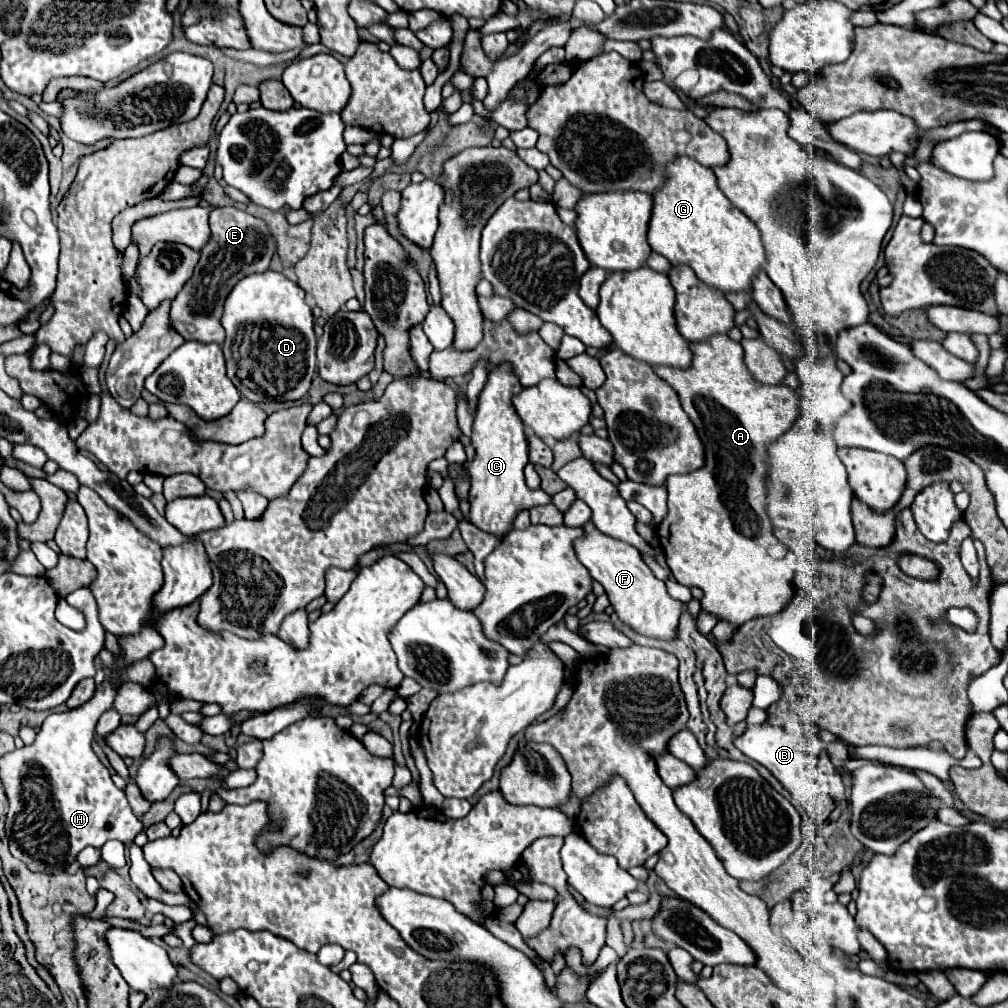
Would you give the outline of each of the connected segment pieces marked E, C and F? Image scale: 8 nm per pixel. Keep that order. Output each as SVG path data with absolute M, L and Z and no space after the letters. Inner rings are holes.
M236 207L212 209L208 225L210 225L210 239L200 249L200 261L194 269L194 275L172 299L170 325L176 333L182 335L184 341L222 343L224 331L220 325L220 317L226 295L232 291L234 283L238 283L246 275L264 273L268 269L276 253L276 243L262 219Z
M510 363L498 365L490 371L488 383L478 399L476 423L472 425L472 445L476 449L476 457L470 463L470 511L464 515L480 531L486 531L494 537L506 537L512 531L512 523L520 511L528 511L536 505L546 503L546 493L538 489L530 489L526 485L524 468L529 462L528 443L524 437L522 421L518 419L512 397L522 391L522 385L512 373Z
M588 521L582 529L584 529L584 535L574 541L576 555L580 563L590 571L590 575L604 587L616 615L634 631L646 637L672 639L678 627L682 603L678 603L668 595L664 583L654 577L650 567L644 565L640 551L624 541L618 541L600 533L592 521Z

